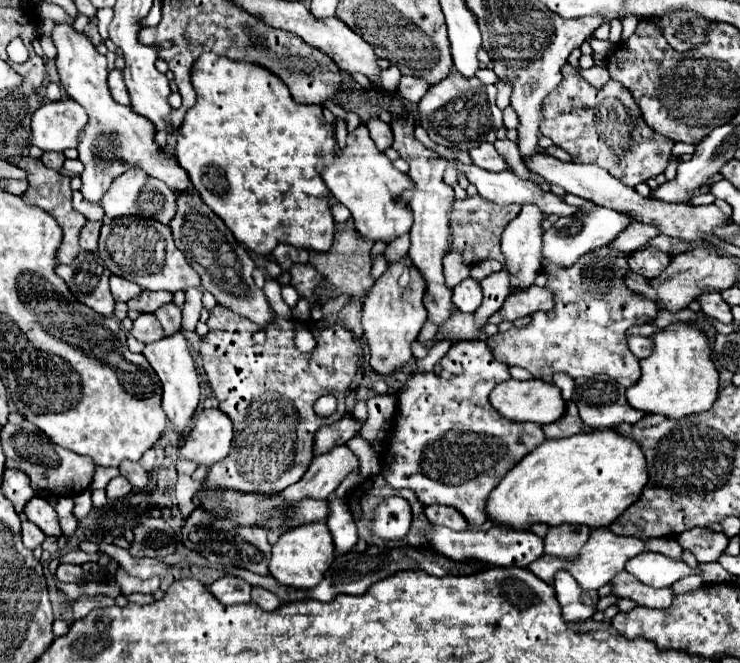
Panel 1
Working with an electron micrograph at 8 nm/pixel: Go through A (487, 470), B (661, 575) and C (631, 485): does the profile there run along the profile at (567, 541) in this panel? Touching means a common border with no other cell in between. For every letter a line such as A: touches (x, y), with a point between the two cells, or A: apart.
A: apart
B: apart
C: touches (571, 524)

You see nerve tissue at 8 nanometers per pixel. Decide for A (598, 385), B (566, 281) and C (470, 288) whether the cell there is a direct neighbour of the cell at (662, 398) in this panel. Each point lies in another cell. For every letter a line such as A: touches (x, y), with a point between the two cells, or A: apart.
A: touches (631, 405)
B: touches (639, 377)
C: apart

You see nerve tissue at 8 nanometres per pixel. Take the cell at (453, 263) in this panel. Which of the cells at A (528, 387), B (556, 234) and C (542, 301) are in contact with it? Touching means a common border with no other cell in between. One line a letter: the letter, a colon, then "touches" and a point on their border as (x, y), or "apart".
A: apart
B: apart
C: apart

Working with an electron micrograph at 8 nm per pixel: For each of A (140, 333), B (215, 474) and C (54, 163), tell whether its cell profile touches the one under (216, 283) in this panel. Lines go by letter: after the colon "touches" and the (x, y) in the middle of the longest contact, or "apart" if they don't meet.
A: apart
B: touches (239, 315)
C: apart

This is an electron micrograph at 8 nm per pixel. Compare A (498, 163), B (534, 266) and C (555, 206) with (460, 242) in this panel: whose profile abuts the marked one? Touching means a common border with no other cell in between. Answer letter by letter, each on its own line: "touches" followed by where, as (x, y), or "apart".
A: apart
B: touches (503, 231)
C: touches (497, 203)

